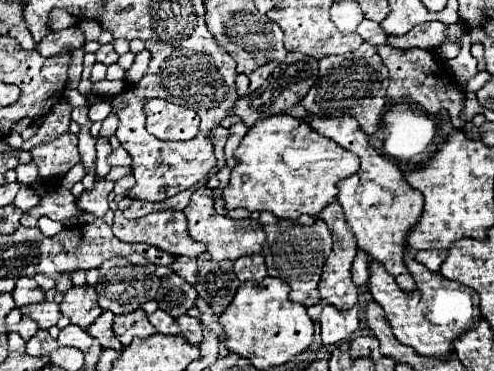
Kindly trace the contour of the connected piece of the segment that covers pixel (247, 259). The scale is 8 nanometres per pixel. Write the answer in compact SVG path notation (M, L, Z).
M244 256L234 264L240 282L260 282L266 274L266 264L262 256Z

